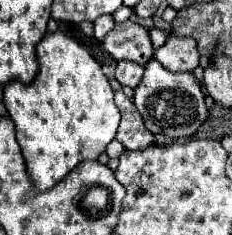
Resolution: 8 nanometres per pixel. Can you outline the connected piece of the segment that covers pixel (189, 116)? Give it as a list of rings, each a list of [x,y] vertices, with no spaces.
[[[156,59],[146,63],[144,77],[140,85],[134,89],[134,105],[144,117],[146,129],[154,135],[168,135],[174,139],[192,137],[196,129],[206,121],[208,109],[204,105],[204,95],[200,91],[200,83],[192,73],[170,73]]]

